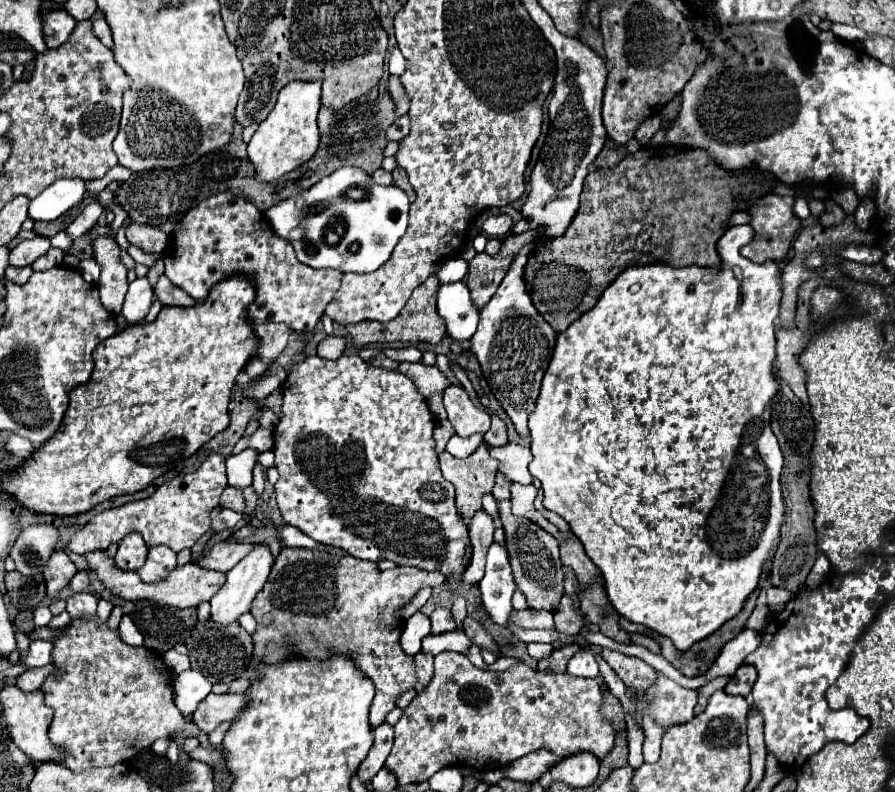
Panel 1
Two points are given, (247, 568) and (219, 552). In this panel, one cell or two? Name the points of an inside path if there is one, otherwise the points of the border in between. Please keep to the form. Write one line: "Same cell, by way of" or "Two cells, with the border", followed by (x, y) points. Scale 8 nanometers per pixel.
Two cells, with the border (226, 574), (229, 573), (240, 561), (242, 561), (242, 559), (245, 559), (246, 555), (250, 554), (250, 551), (253, 551), (254, 544)

